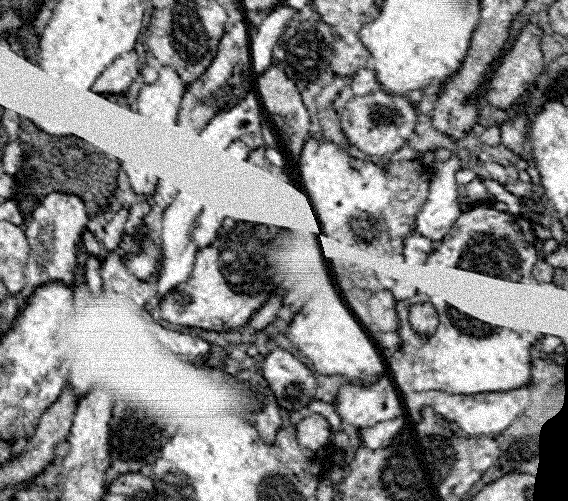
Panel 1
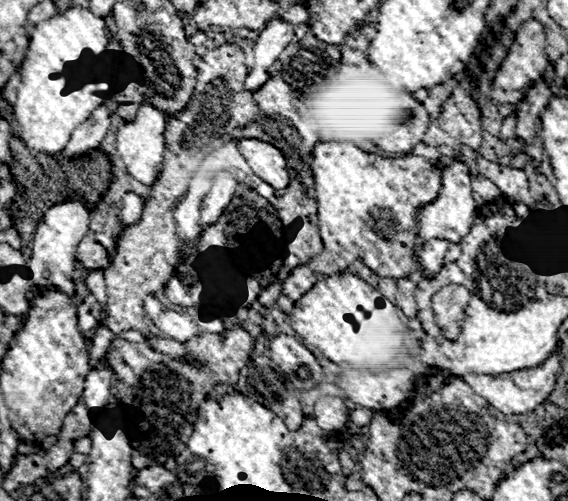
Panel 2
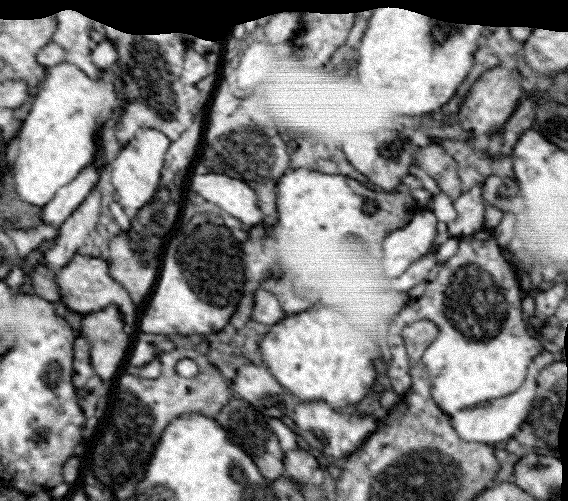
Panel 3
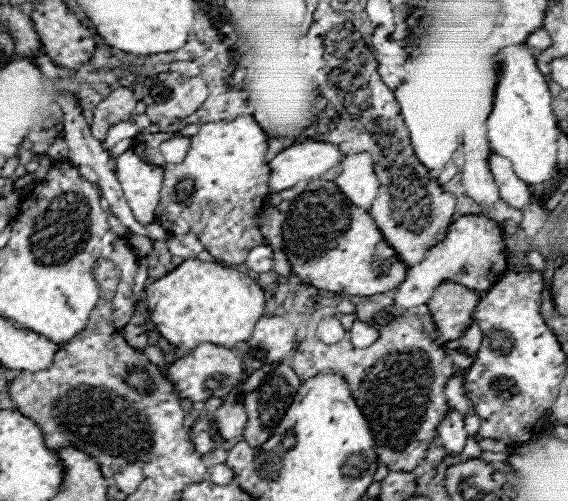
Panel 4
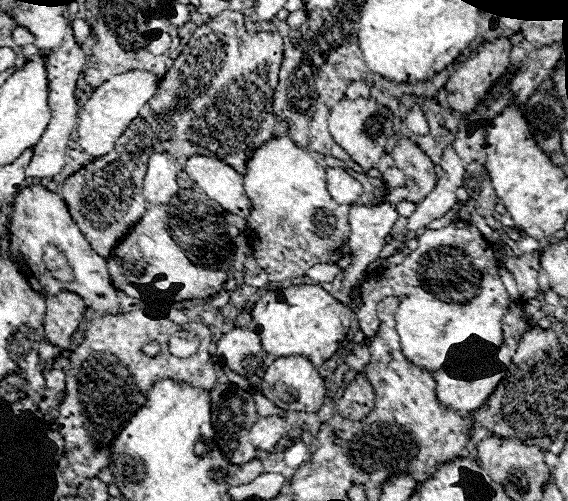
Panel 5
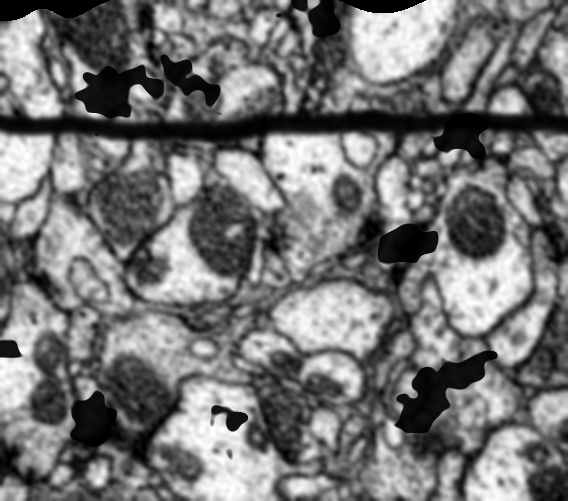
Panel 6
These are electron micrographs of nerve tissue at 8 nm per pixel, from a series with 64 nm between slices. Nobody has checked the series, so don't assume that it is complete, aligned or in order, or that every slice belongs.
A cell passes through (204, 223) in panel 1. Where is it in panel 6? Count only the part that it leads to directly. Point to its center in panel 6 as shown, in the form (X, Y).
(187, 178)

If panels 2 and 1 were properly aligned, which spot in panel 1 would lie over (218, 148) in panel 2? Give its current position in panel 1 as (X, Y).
(234, 112)

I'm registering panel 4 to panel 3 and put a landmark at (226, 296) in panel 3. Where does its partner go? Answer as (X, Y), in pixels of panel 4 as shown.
(295, 254)

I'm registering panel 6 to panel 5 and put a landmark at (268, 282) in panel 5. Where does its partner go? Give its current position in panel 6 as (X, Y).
(292, 283)

